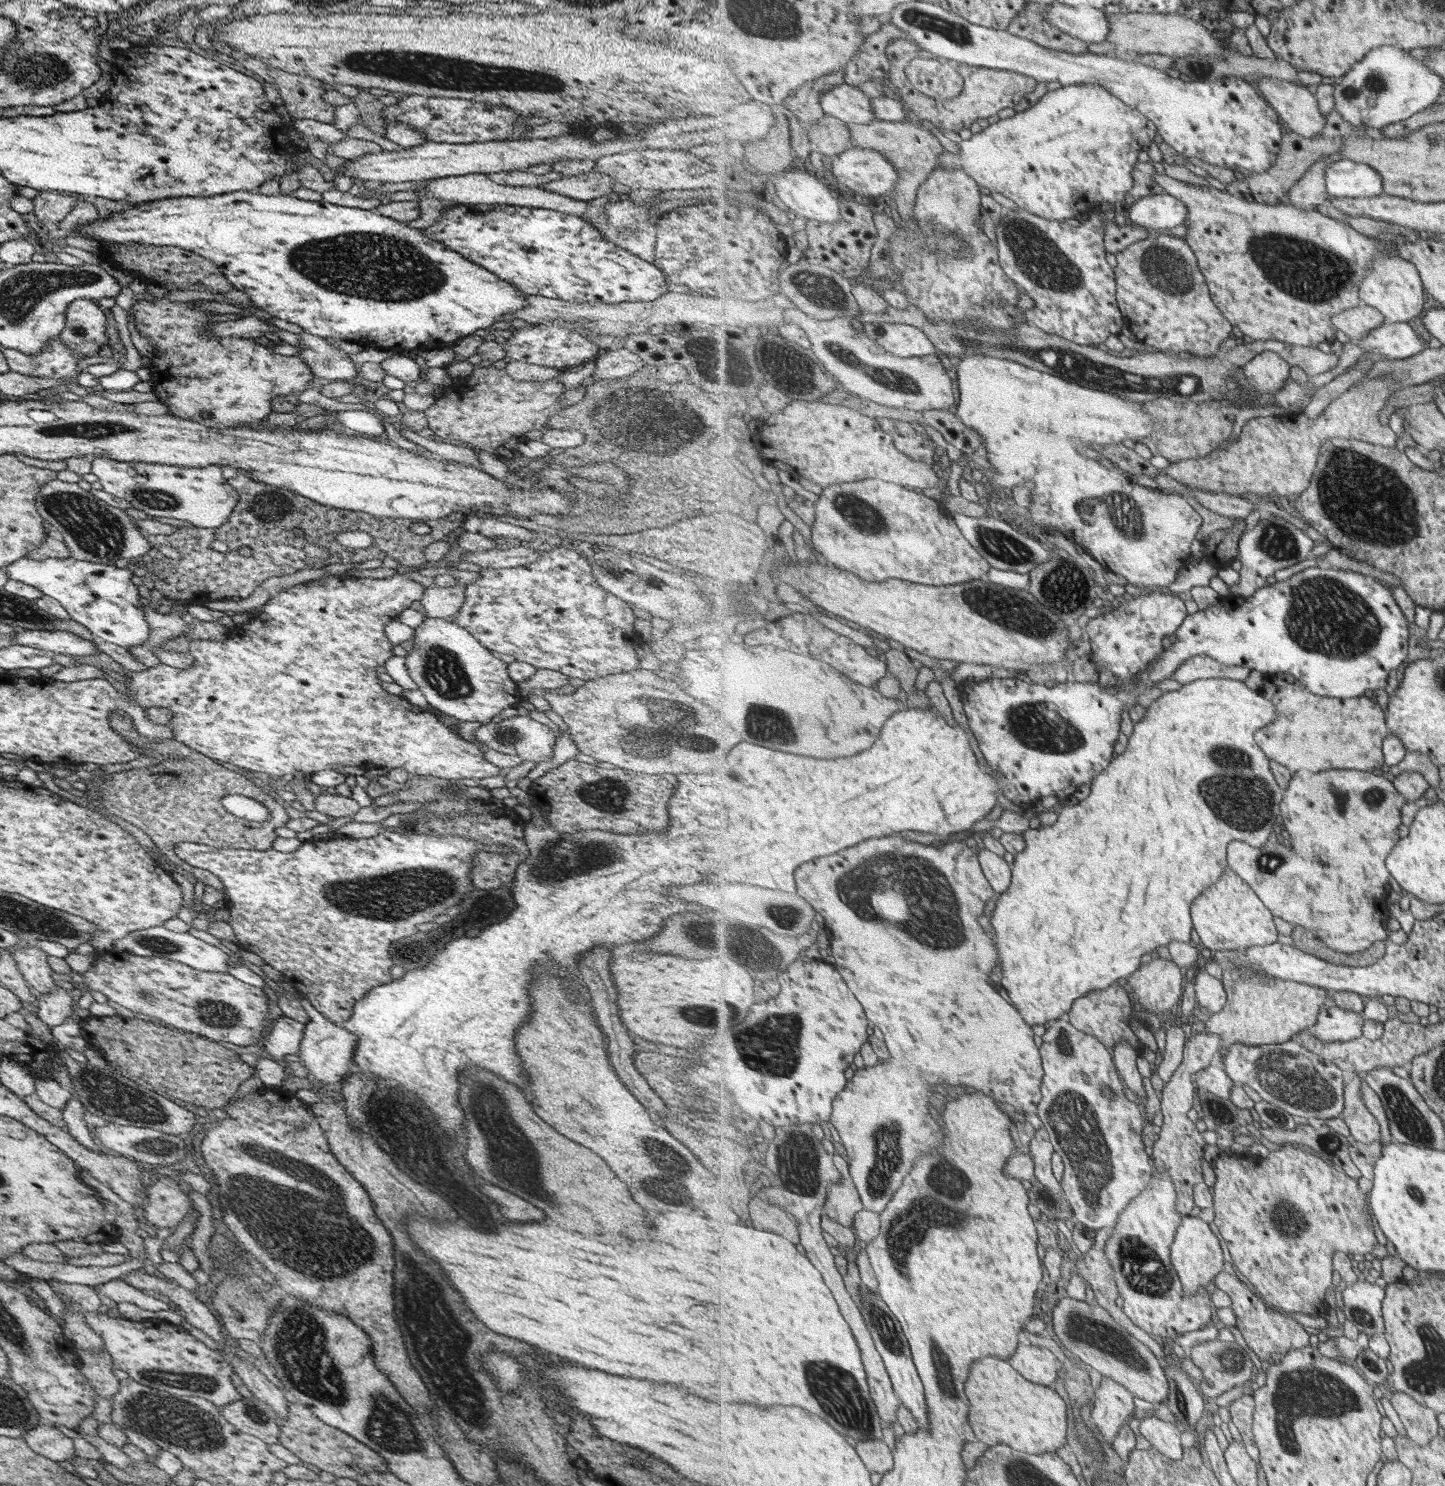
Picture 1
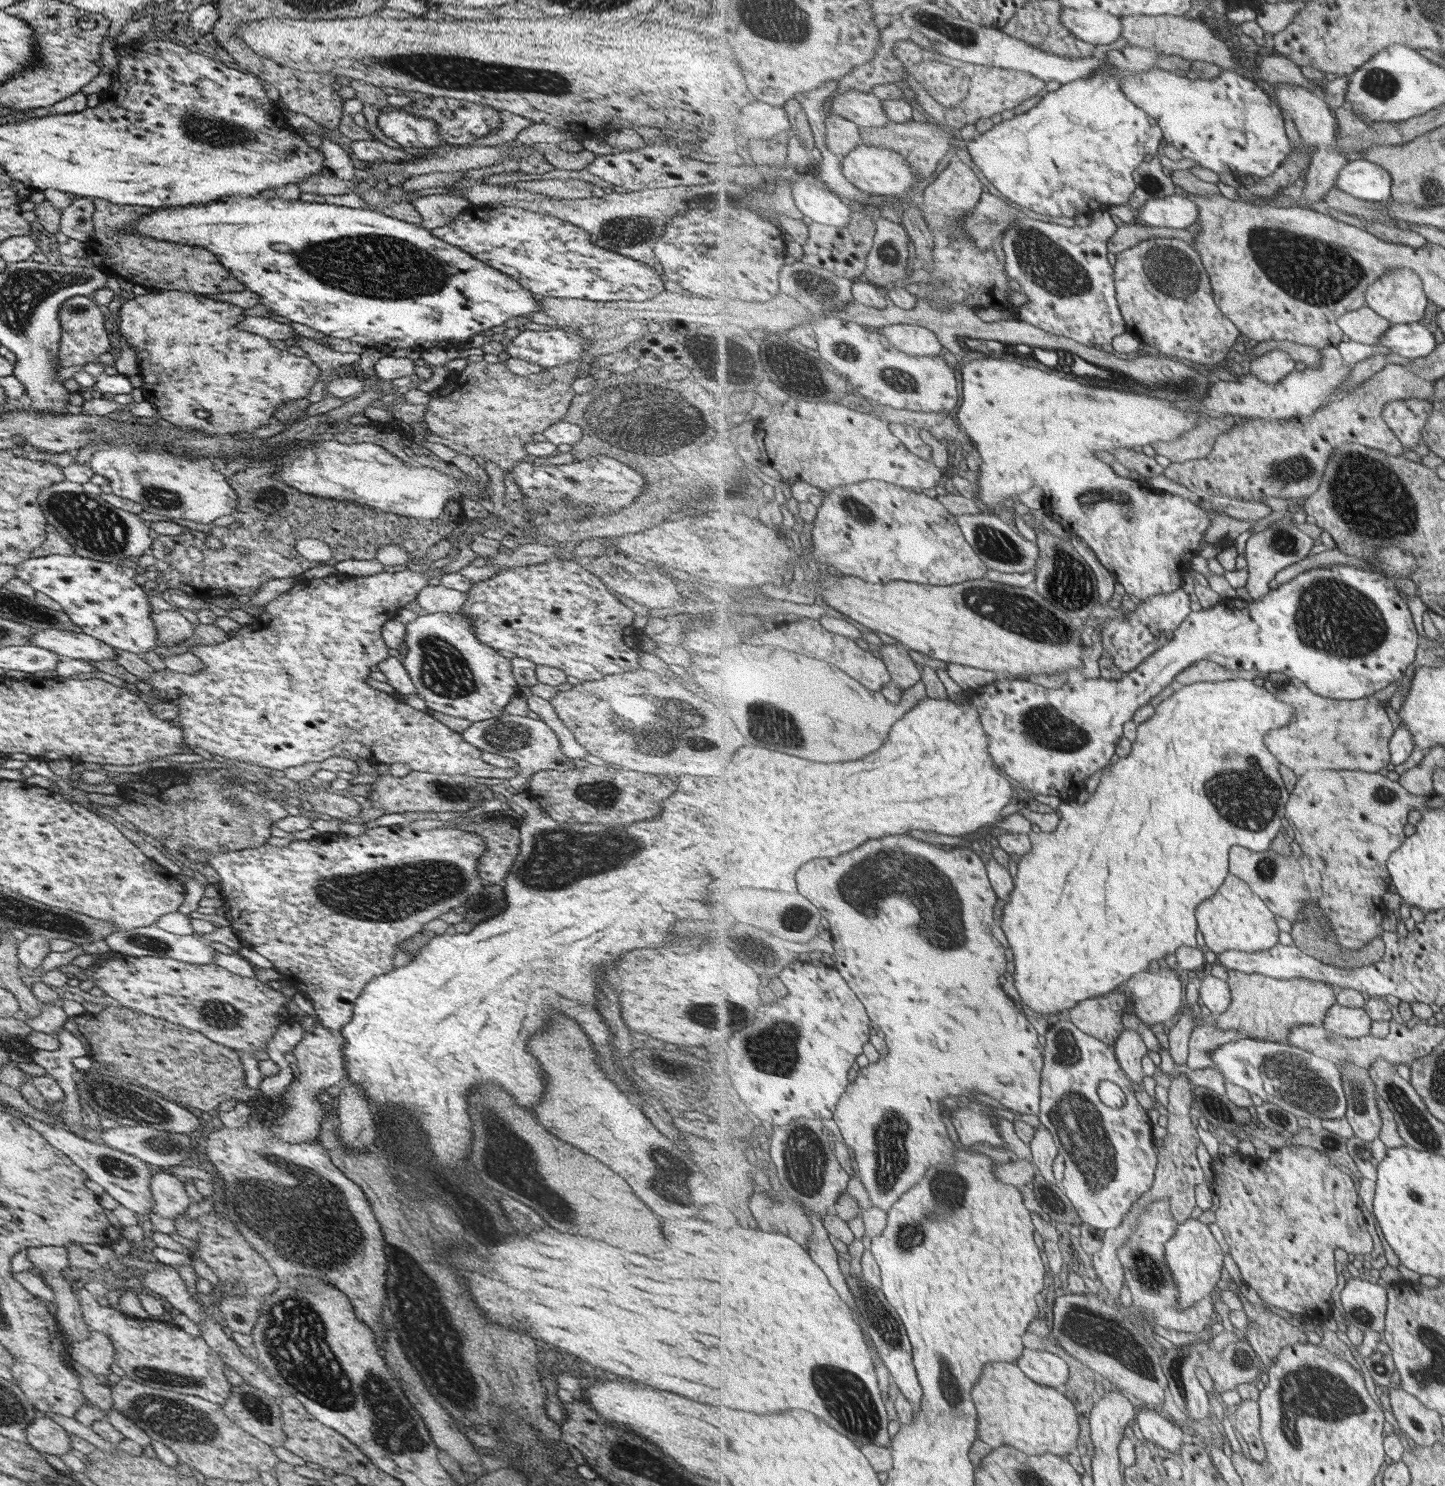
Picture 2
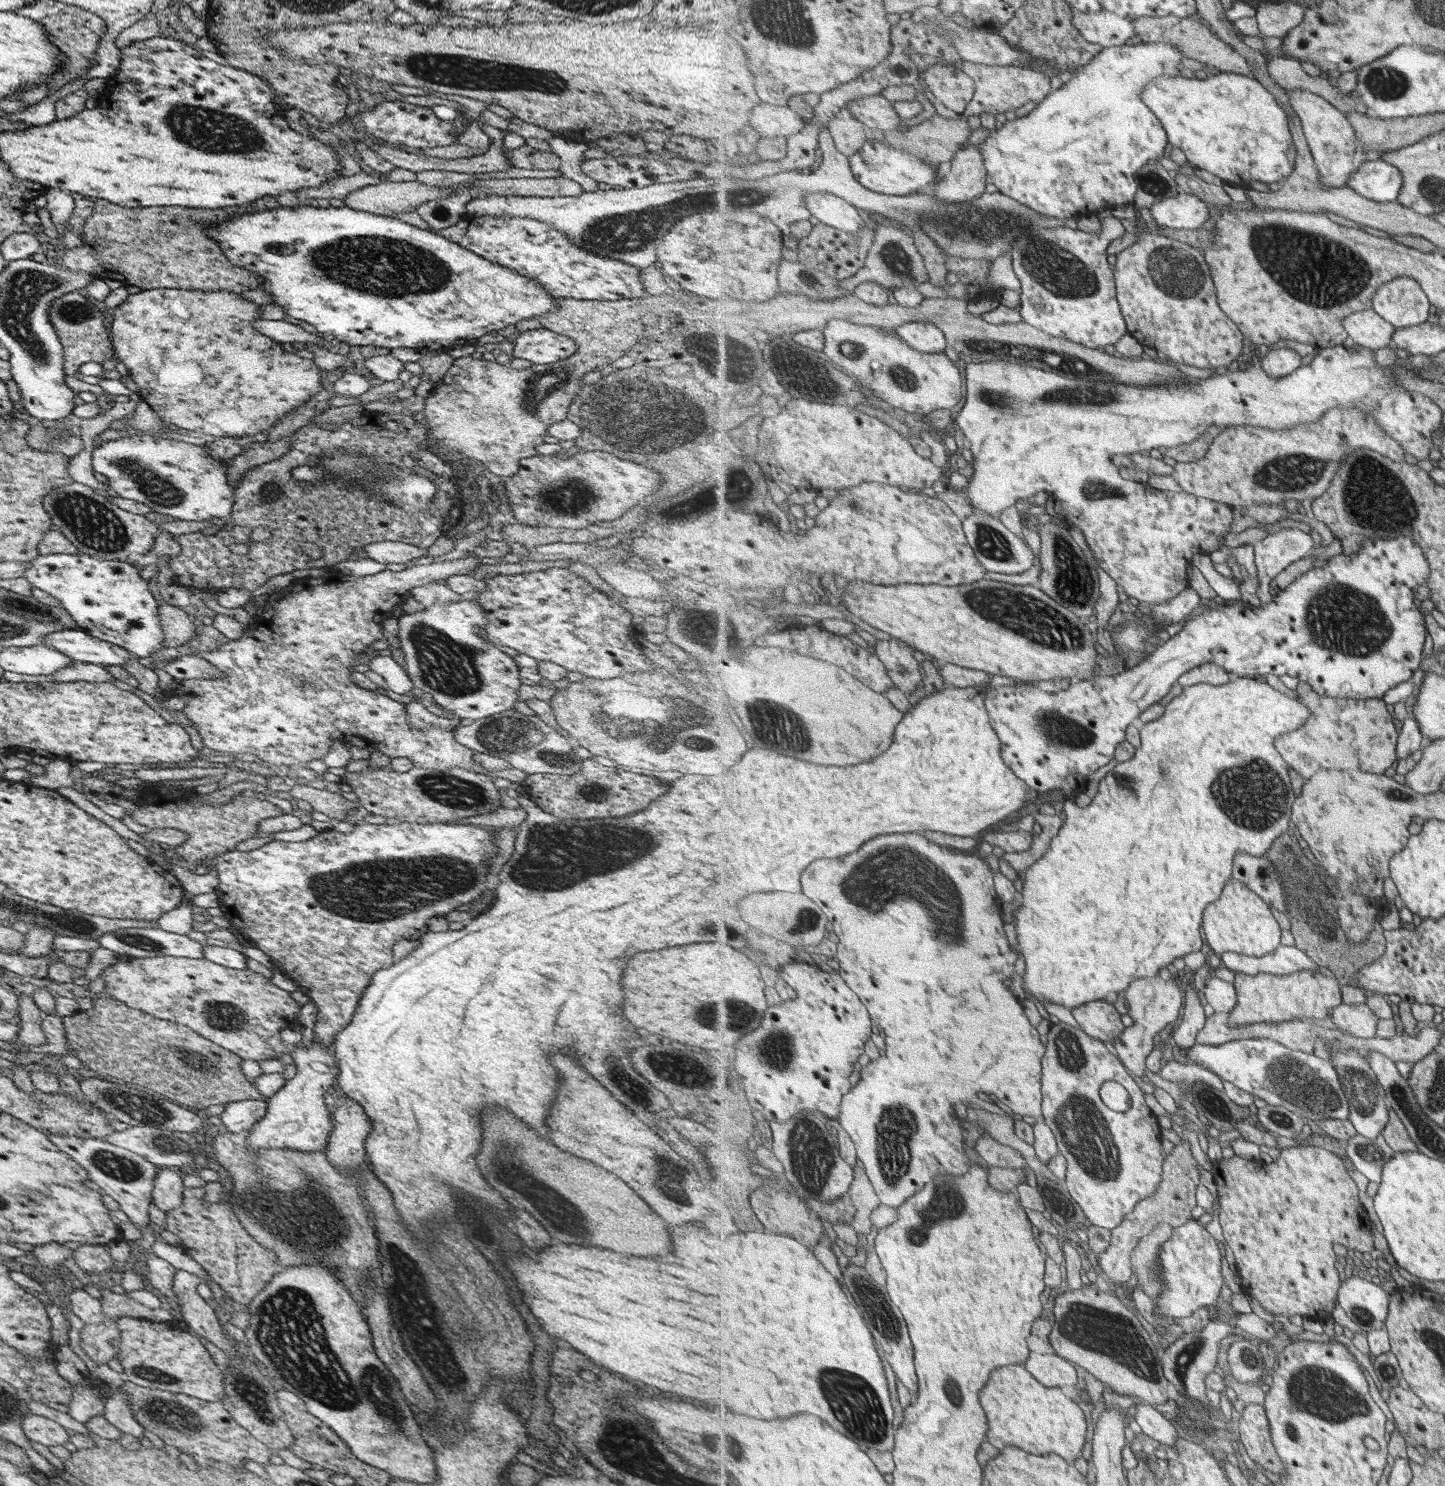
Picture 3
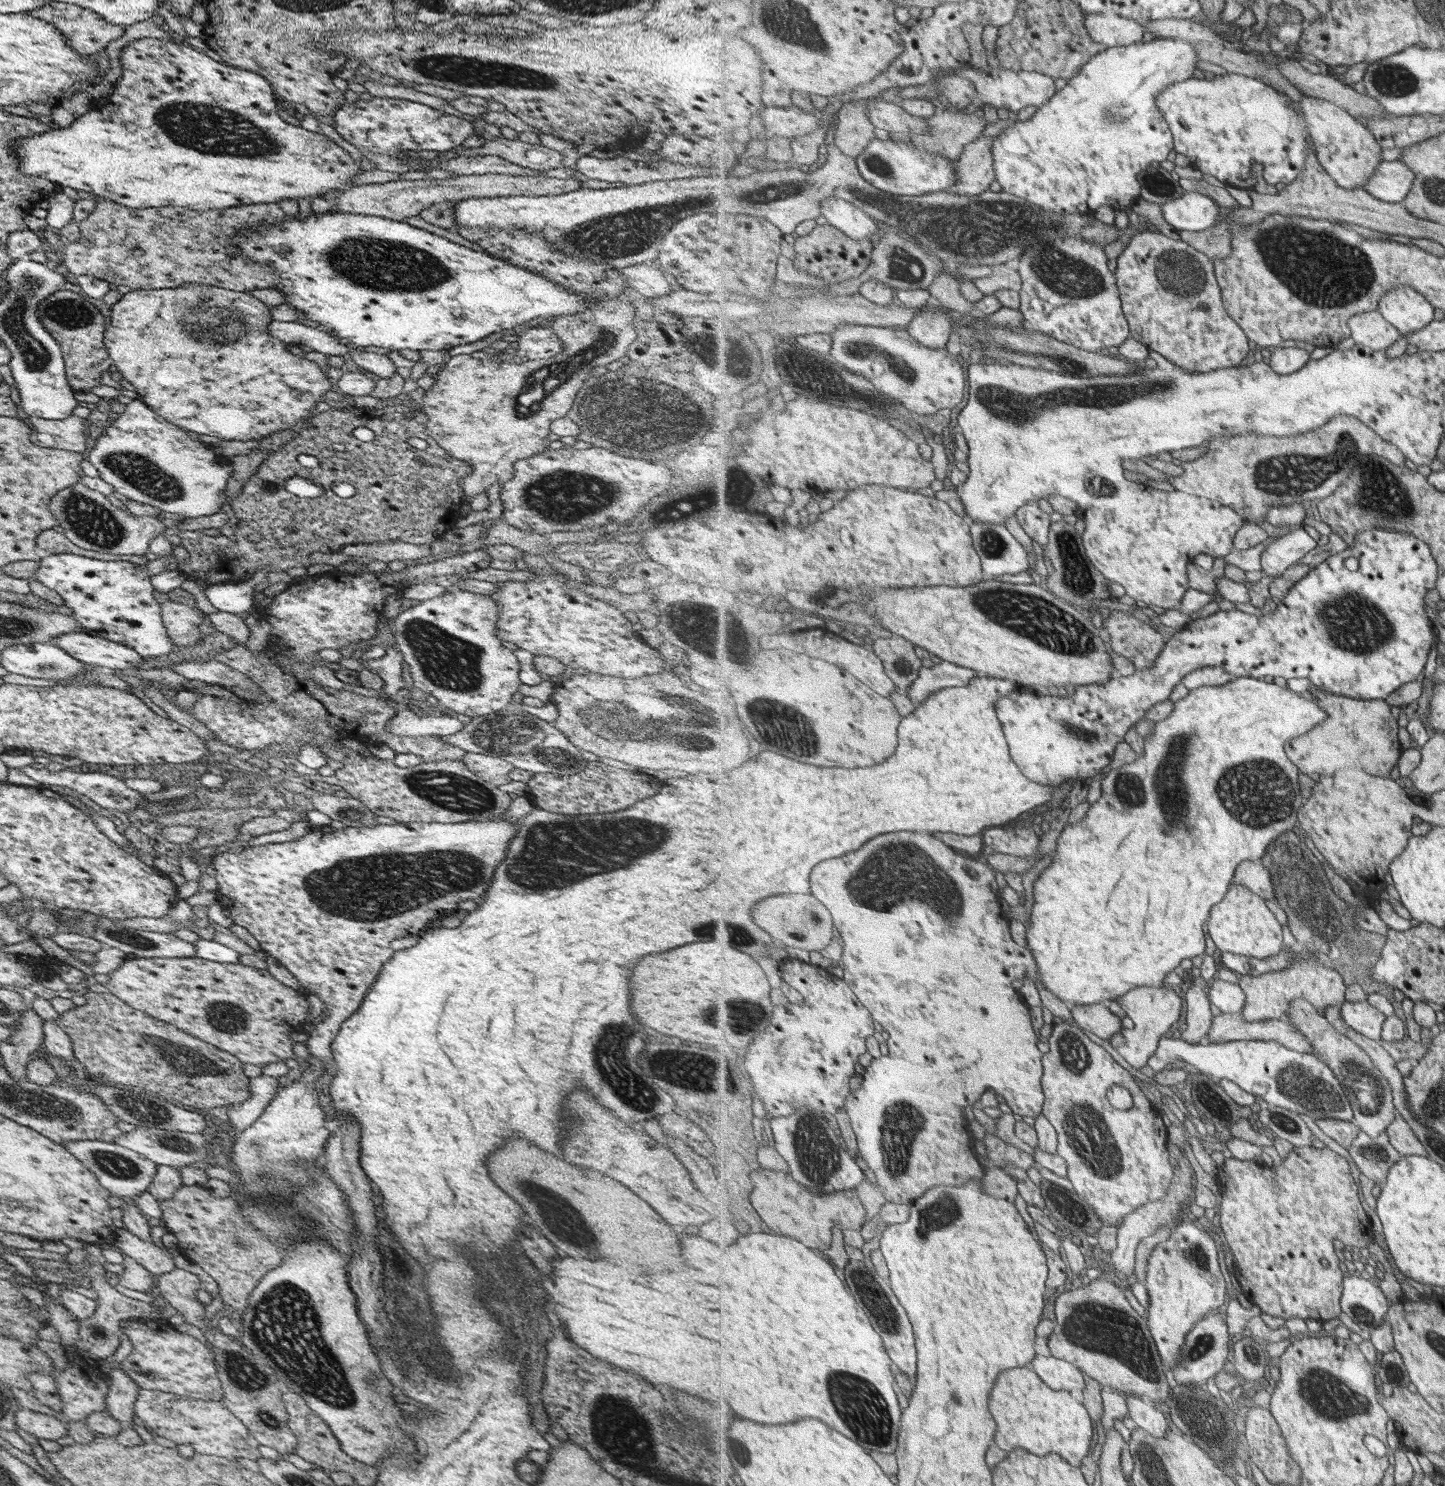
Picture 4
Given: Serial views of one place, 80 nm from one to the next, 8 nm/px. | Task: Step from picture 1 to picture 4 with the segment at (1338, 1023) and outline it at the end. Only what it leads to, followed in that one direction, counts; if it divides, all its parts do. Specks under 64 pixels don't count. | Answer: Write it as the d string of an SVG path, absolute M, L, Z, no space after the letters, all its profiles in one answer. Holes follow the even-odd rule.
M1346 1001L1341 1007L1343 1021L1356 1032L1379 1041L1388 1016L1367 1001Z

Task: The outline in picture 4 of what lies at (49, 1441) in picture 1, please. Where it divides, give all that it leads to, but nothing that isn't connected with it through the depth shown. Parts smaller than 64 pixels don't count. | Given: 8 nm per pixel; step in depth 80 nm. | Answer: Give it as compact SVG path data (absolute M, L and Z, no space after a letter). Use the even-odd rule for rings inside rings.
M20 1407L14 1412L14 1424L35 1439L55 1442L57 1439L67 1436L67 1427L58 1421L58 1418L25 1407Z

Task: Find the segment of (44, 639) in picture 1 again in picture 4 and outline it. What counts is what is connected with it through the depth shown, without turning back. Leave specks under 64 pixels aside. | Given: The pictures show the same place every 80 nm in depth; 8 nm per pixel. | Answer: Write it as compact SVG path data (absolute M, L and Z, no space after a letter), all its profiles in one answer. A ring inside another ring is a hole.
M69 632L56 636L52 642L69 656L86 665L101 667L104 670L132 671L140 667L143 657L111 638L91 636L87 633Z

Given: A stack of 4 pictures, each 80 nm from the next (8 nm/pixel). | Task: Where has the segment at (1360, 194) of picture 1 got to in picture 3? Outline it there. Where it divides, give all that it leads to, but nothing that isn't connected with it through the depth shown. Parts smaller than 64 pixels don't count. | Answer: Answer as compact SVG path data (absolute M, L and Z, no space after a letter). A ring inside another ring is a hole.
M1383 159L1366 161L1362 168L1352 174L1348 186L1371 200L1376 200L1377 202L1395 202L1398 200L1401 189L1404 187L1404 174L1394 164Z

